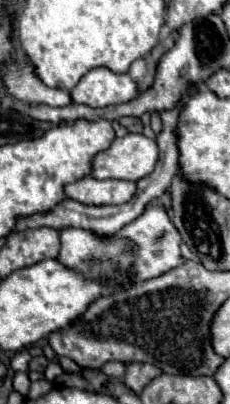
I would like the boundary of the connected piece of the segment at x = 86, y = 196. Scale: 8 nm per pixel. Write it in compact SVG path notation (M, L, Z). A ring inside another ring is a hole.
M81 178L73 184L65 186L65 194L81 204L125 204L133 198L137 190L135 182L125 180L97 180L97 178Z

